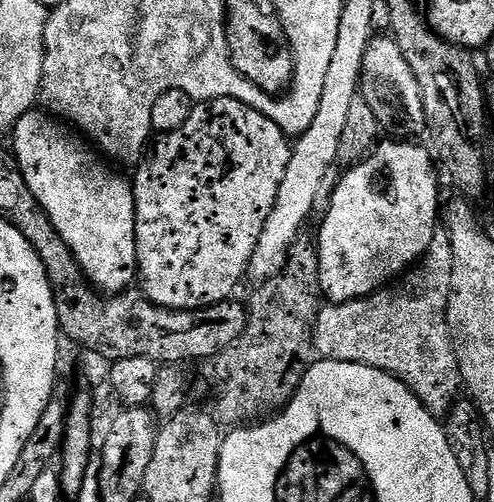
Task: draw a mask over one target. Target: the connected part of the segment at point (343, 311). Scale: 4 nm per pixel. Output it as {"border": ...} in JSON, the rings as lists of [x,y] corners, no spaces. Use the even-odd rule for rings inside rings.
{"border":[[[445,228],[434,231],[432,244],[422,257],[393,284],[387,284],[367,298],[351,302],[323,305],[314,329],[314,353],[319,359],[331,362],[355,362],[371,366],[400,380],[435,416],[446,416],[459,401],[458,389],[463,389],[462,373],[456,360],[454,341],[448,328],[448,296],[452,288],[452,240]]]}

